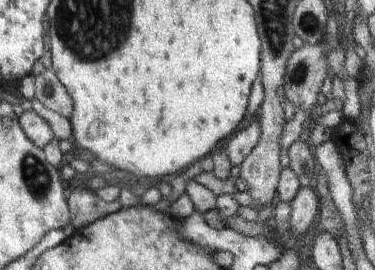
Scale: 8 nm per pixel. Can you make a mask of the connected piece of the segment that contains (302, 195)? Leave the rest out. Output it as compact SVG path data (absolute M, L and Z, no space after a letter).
M311 186L301 187L297 196L291 201L292 211L290 217L291 227L296 231L297 237L302 238L304 232L316 217L321 199L315 194Z

